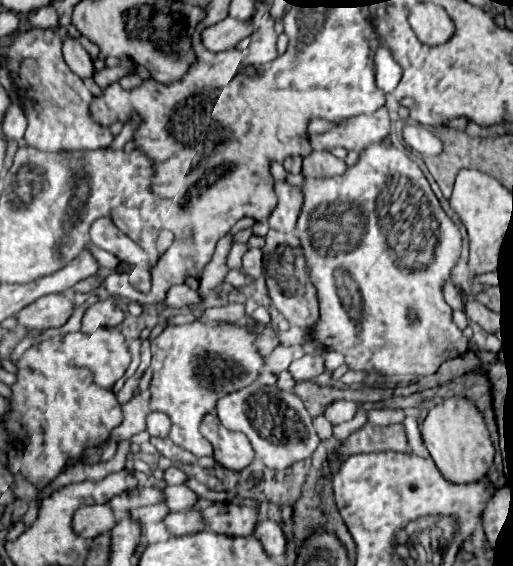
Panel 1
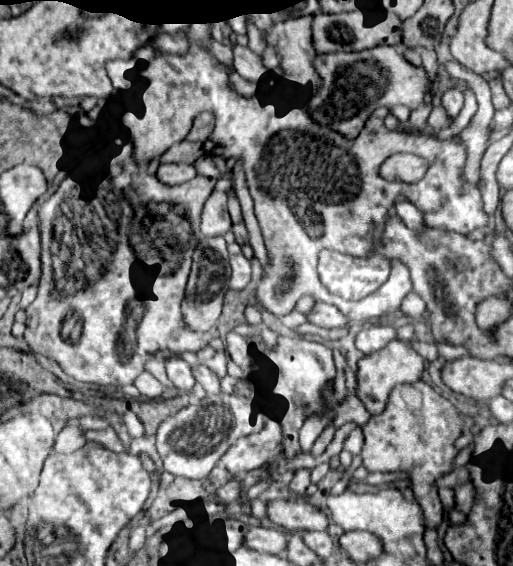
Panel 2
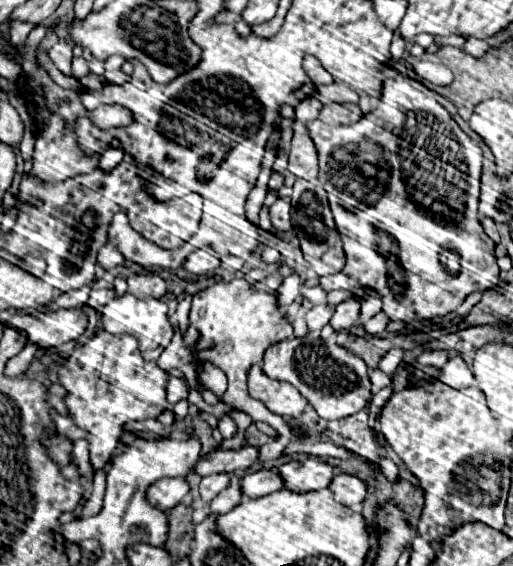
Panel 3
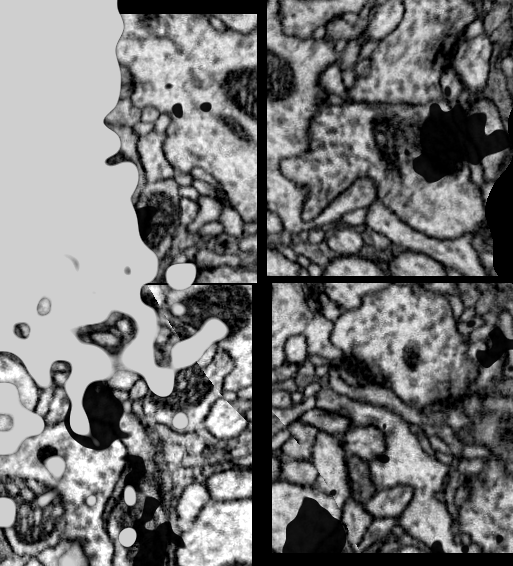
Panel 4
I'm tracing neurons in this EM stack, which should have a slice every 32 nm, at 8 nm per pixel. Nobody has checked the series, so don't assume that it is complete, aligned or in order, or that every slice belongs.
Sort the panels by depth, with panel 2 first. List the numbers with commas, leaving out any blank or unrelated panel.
2, 3, 1, 4

